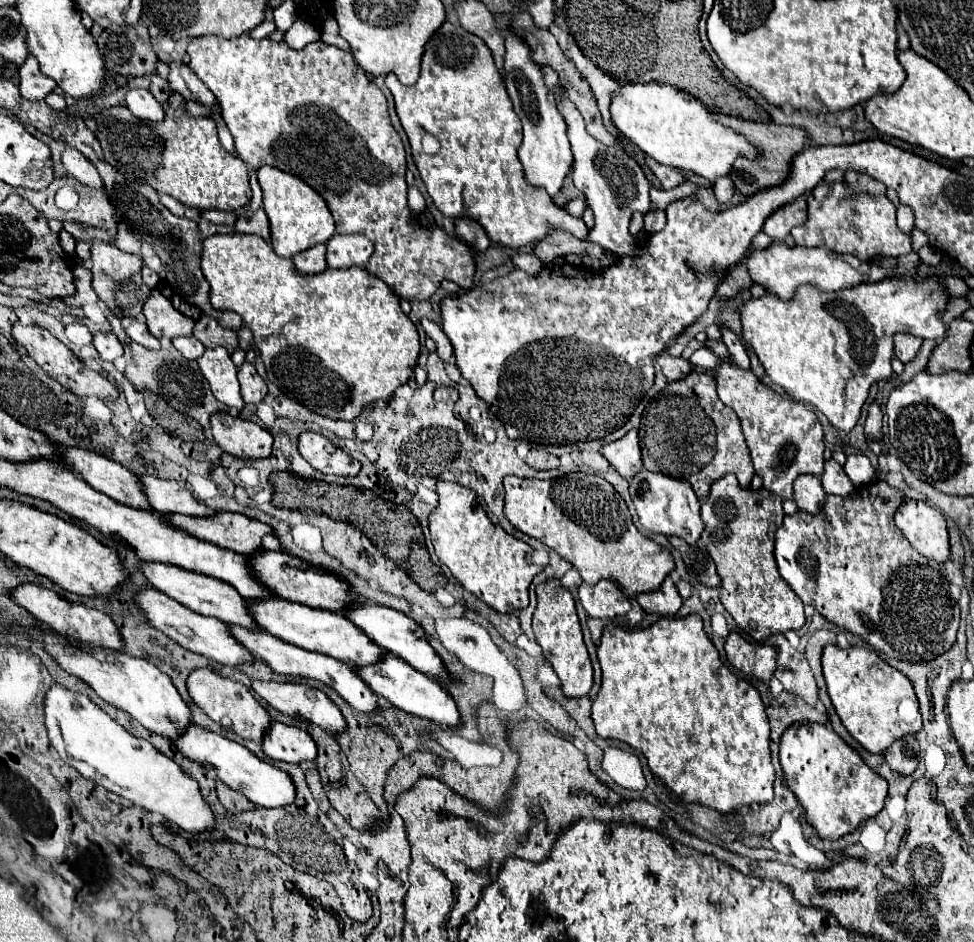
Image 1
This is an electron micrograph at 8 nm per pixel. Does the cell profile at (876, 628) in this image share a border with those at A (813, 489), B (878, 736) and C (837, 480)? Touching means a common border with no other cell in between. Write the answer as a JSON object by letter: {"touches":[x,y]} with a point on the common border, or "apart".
{"A":{"touches":[816,512]},"B":{"touches":[871,648]},"C":{"touches":[841,496]}}

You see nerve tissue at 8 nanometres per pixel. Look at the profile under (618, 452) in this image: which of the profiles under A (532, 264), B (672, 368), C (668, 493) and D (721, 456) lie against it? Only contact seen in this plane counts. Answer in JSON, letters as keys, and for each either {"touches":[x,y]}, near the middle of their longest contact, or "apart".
{"A":"apart","B":"apart","C":{"touches":[635,474]},"D":{"touches":[641,448]}}

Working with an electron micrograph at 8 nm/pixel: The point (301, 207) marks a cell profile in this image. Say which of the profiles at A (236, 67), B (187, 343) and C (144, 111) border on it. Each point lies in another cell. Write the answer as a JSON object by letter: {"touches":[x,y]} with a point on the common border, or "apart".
{"A":{"touches":[309,186]},"B":"apart","C":"apart"}

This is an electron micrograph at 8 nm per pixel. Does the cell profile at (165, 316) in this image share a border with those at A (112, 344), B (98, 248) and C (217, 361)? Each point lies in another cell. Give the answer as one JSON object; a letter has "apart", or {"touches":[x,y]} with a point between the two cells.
{"A":"apart","B":{"touches":[144,302]},"C":"apart"}

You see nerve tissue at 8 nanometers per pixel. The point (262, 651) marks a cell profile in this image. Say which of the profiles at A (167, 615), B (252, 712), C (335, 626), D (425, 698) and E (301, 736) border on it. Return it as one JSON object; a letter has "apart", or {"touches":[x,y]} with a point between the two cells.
{"A":{"touches":[240,642]},"B":"apart","C":{"touches":[309,650]},"D":{"touches":[368,685]},"E":"apart"}

